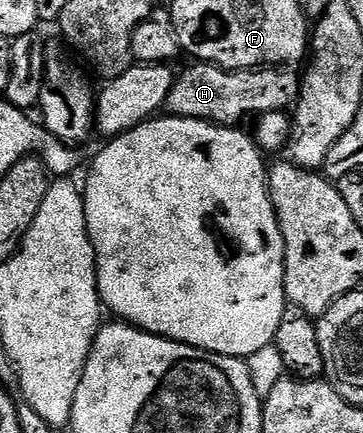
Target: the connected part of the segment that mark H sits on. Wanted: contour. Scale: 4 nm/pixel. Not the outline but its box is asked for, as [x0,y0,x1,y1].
[166,64,301,127]

